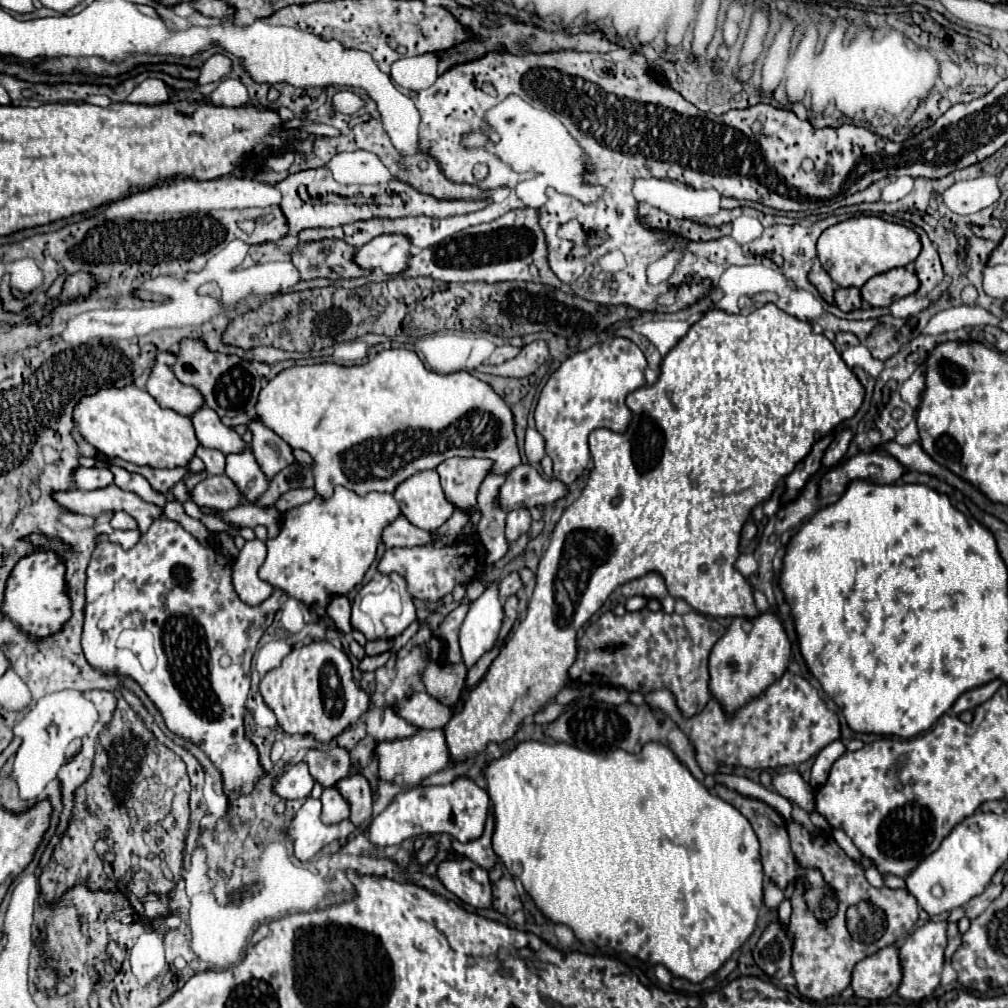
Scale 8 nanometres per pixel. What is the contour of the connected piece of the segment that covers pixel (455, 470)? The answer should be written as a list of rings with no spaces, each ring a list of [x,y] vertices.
[[[449,459],[437,467],[437,473],[447,499],[455,507],[471,511],[477,505],[477,489],[489,469],[489,459]]]

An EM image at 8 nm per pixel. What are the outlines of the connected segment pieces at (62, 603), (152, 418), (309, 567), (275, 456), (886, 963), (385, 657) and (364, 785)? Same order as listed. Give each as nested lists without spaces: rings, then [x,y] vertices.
[[[37,551],[27,559],[21,559],[7,581],[3,615],[11,623],[19,625],[19,629],[33,637],[45,637],[57,629],[71,617],[71,601],[65,593],[65,575],[63,563],[51,551]]]
[[[123,387],[103,389],[75,407],[75,425],[81,435],[107,457],[119,457],[135,465],[149,465],[159,469],[187,467],[195,457],[197,441],[193,419],[173,409],[163,409],[145,389]]]
[[[337,487],[329,499],[317,495],[313,501],[293,507],[283,515],[283,525],[279,535],[275,539],[267,539],[267,559],[259,569],[259,577],[271,583],[273,587],[285,591],[289,597],[303,601],[309,607],[313,605],[327,607],[333,601],[333,597],[347,595],[363,581],[367,569],[377,557],[377,547],[381,545],[381,531],[389,523],[393,523],[399,515],[401,507],[391,493],[371,491],[361,497],[355,491]]]
[[[239,413],[239,415],[232,418],[223,417],[222,422],[227,426],[244,424],[253,431],[251,449],[253,449],[253,455],[255,455],[257,463],[261,465],[263,473],[269,479],[273,475],[277,475],[281,469],[285,469],[287,465],[293,463],[291,447],[275,431],[271,431],[263,423],[251,421],[251,417],[247,413]]]
[[[889,945],[855,965],[851,987],[855,989],[857,997],[877,1001],[887,999],[899,987],[901,979],[903,969],[899,951],[897,947]]]
[[[390,652],[382,653],[377,656],[365,656],[361,661],[359,668],[363,672],[373,672],[377,669],[377,667],[381,667],[381,665],[385,665],[391,656]]]
[[[357,773],[345,781],[335,783],[335,787],[341,791],[341,795],[351,805],[351,817],[349,819],[357,827],[363,827],[367,823],[367,819],[371,817],[371,787],[369,787],[367,779],[361,773]]]

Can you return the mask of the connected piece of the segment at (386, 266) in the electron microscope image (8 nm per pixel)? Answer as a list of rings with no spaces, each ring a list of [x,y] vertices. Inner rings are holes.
[[[379,235],[355,253],[355,263],[365,269],[381,269],[387,275],[397,275],[409,269],[411,239],[407,235]]]

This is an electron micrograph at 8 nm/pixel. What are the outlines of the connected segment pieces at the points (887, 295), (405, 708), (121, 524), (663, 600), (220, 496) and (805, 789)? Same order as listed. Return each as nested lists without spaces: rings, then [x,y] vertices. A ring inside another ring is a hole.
[[[899,267],[887,271],[887,275],[875,275],[861,287],[861,297],[871,307],[889,307],[893,301],[913,295],[919,289],[919,279],[915,273]]]
[[[413,691],[399,701],[399,715],[421,729],[443,729],[451,709],[425,691]]]
[[[125,511],[115,513],[111,519],[111,525],[113,525],[113,529],[137,529],[135,519],[131,515],[127,515]]]
[[[649,573],[649,575],[641,577],[641,579],[635,579],[635,581],[625,583],[621,587],[621,593],[625,597],[641,595],[641,597],[647,597],[647,599],[657,599],[663,605],[663,611],[665,613],[673,613],[675,599],[667,593],[667,587],[665,587],[661,575],[657,575],[657,573]]]
[[[209,475],[191,491],[191,497],[199,507],[211,507],[221,511],[249,505],[239,487],[227,475]]]
[[[797,771],[775,773],[773,785],[775,785],[777,793],[783,795],[785,799],[789,799],[793,805],[801,807],[807,813],[815,811],[815,795],[813,795],[809,783],[805,783]]]

